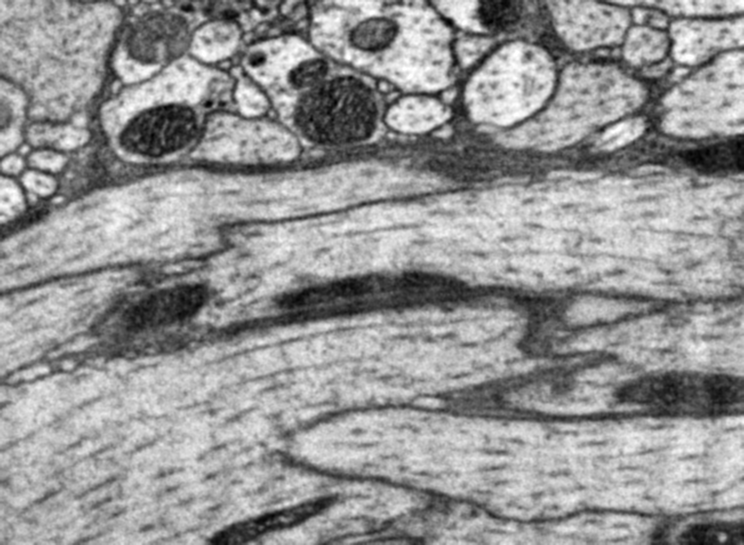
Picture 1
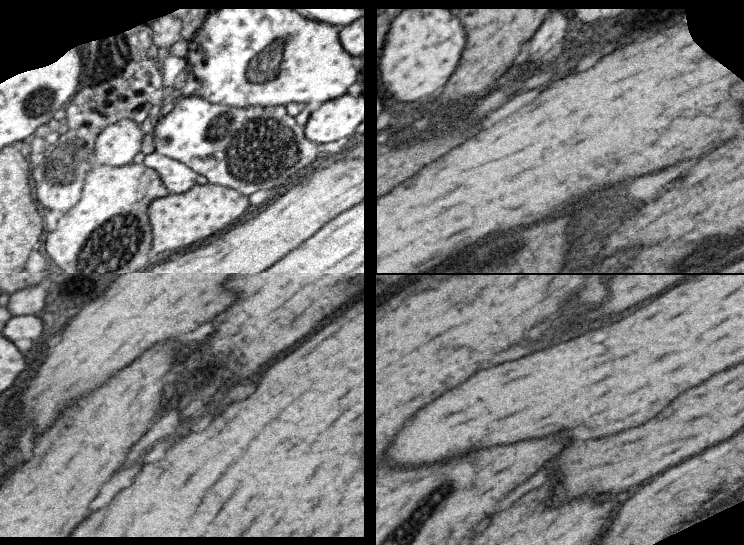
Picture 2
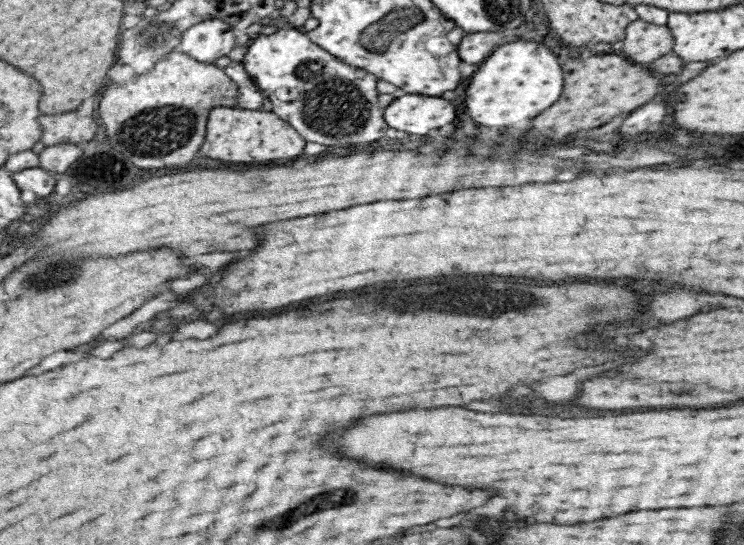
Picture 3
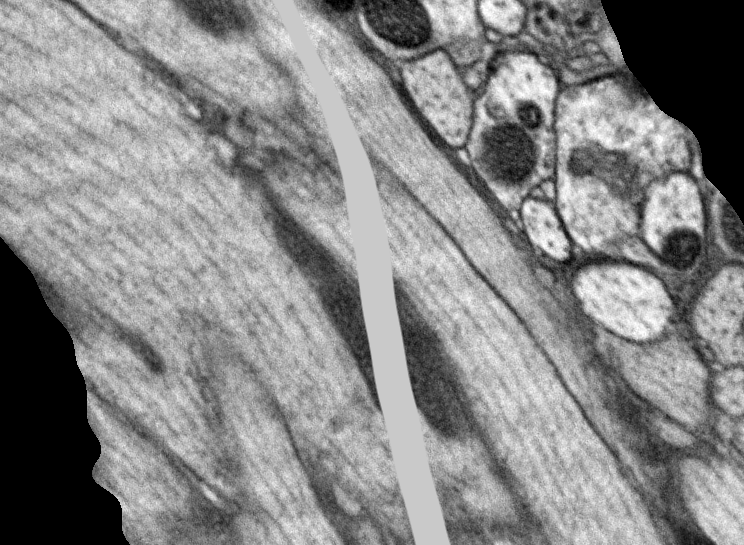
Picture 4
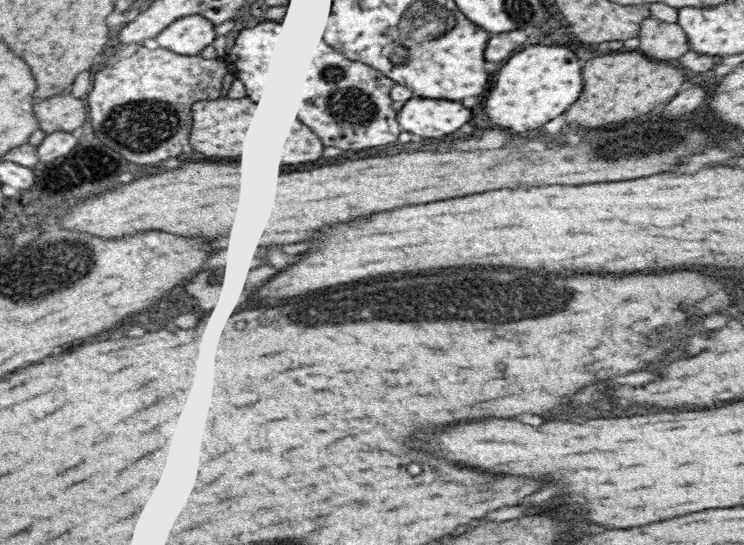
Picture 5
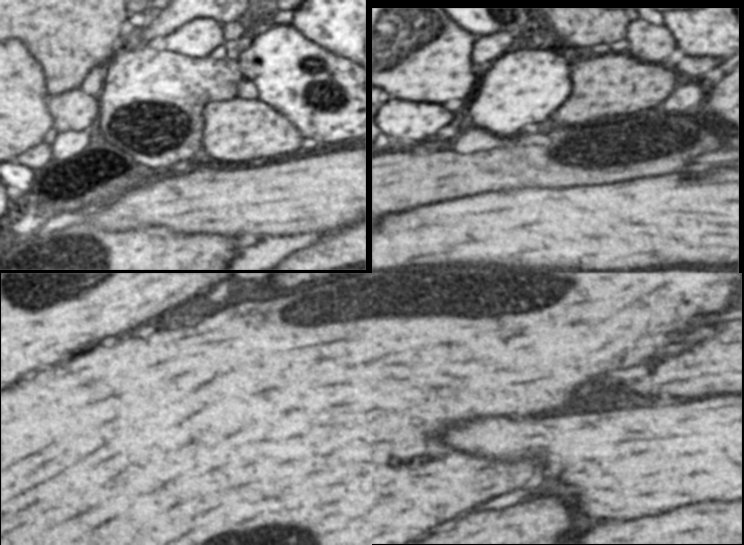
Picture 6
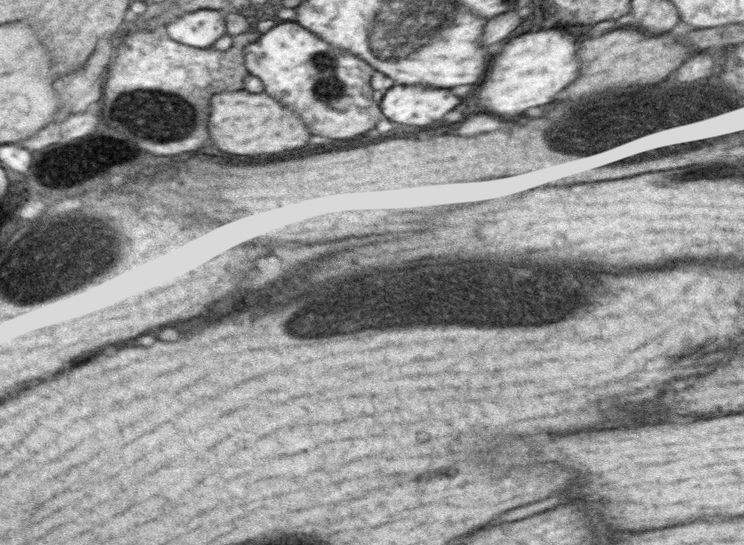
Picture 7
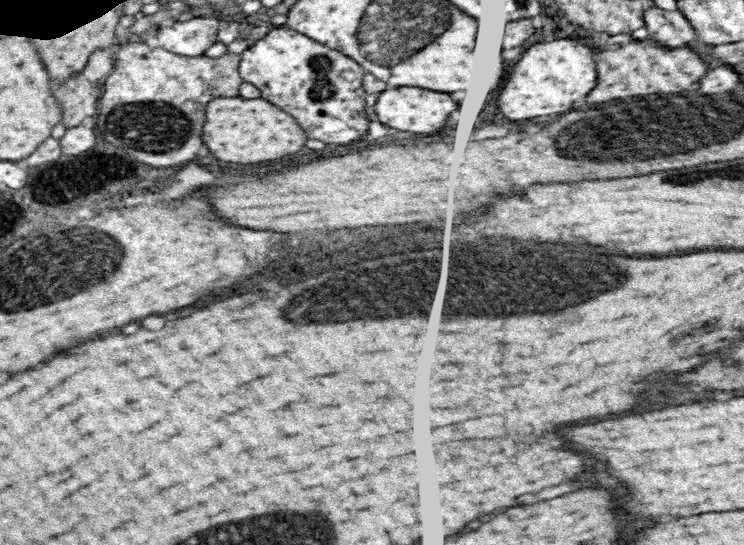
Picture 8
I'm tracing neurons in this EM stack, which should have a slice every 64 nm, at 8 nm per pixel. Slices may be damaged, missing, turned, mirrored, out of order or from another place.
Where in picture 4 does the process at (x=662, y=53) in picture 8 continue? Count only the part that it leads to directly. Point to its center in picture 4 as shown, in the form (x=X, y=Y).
(x=666, y=372)

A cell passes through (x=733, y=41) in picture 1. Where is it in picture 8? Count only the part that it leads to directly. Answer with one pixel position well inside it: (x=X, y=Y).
(x=740, y=10)

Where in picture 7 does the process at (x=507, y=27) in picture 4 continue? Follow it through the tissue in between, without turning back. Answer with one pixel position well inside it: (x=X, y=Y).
(x=198, y=30)

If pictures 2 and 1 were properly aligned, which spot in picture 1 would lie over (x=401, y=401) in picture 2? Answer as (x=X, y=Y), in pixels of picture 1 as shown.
(x=340, y=398)

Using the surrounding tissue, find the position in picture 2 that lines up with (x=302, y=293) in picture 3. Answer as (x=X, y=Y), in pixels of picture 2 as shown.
(x=310, y=313)

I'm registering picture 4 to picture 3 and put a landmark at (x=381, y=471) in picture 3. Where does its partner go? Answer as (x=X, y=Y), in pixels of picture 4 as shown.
(x=194, y=382)

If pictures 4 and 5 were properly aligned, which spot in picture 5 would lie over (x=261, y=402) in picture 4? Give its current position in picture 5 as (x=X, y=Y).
(x=447, y=425)

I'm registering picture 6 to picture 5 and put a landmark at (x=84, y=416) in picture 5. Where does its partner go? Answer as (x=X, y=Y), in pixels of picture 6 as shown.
(x=97, y=420)

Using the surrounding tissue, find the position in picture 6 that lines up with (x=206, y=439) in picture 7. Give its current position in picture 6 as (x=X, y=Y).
(x=201, y=423)

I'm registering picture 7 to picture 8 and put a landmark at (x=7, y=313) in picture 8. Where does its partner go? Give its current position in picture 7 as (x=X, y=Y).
(x=19, y=305)

